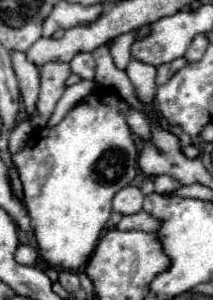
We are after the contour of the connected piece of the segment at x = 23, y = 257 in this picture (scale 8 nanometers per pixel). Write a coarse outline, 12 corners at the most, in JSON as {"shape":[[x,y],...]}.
{"shape":[[30,245],[16,249],[16,261],[34,265],[38,253]]}

